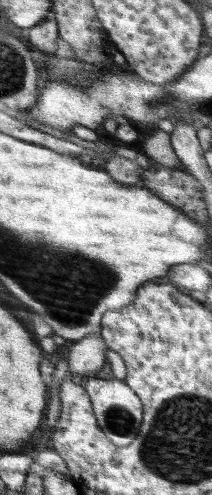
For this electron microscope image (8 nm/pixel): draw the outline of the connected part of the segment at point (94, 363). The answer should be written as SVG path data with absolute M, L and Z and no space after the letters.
M101 332L90 334L83 340L78 340L71 347L68 357L69 371L66 377L72 376L93 377L106 363L106 342Z

